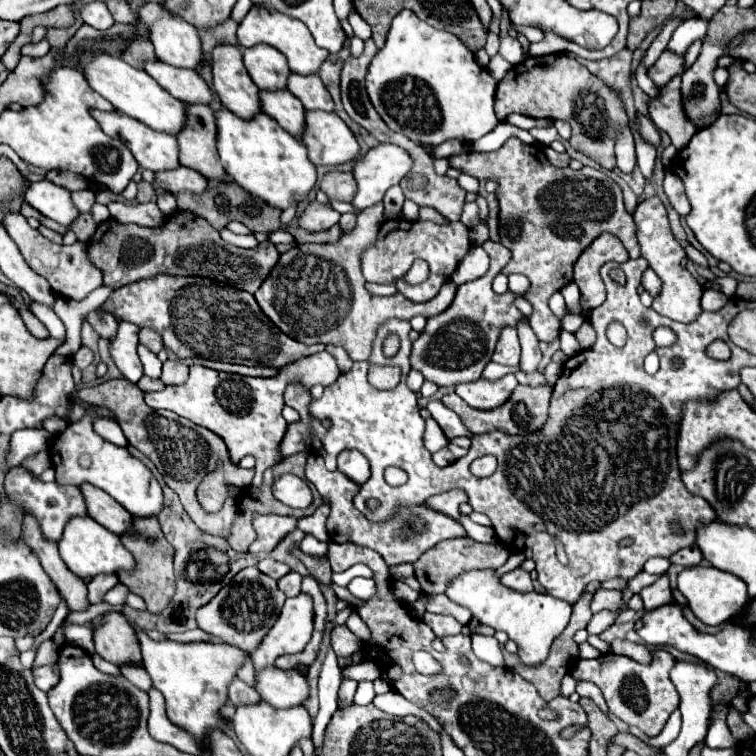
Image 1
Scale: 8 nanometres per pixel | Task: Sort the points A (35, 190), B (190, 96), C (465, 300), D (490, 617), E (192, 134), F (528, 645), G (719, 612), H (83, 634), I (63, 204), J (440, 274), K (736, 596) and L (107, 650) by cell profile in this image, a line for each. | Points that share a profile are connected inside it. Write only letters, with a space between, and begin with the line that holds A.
A I
B
C
D F
E
G K
H
J
L

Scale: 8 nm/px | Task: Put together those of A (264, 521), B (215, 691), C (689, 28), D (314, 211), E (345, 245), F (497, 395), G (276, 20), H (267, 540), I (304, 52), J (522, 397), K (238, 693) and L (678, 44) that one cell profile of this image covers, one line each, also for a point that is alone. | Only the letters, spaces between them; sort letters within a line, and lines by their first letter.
A H
B
C L
D
E
F
G I
J
K

